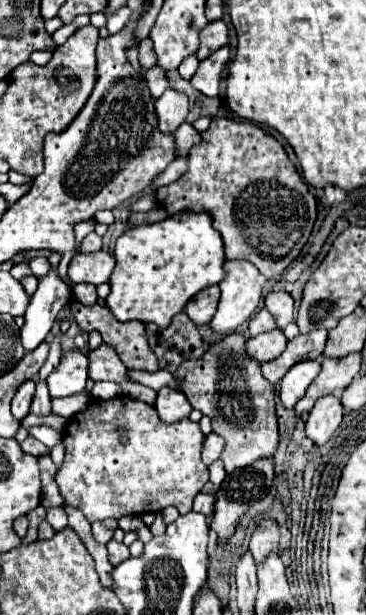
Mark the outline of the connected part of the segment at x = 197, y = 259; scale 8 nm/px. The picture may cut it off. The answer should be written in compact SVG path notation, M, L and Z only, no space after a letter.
M183 210L163 222L135 226L123 232L115 244L117 266L109 280L111 294L107 306L117 320L153 322L167 328L171 318L203 288L219 284L225 278L223 240L213 228L213 218L207 212Z

